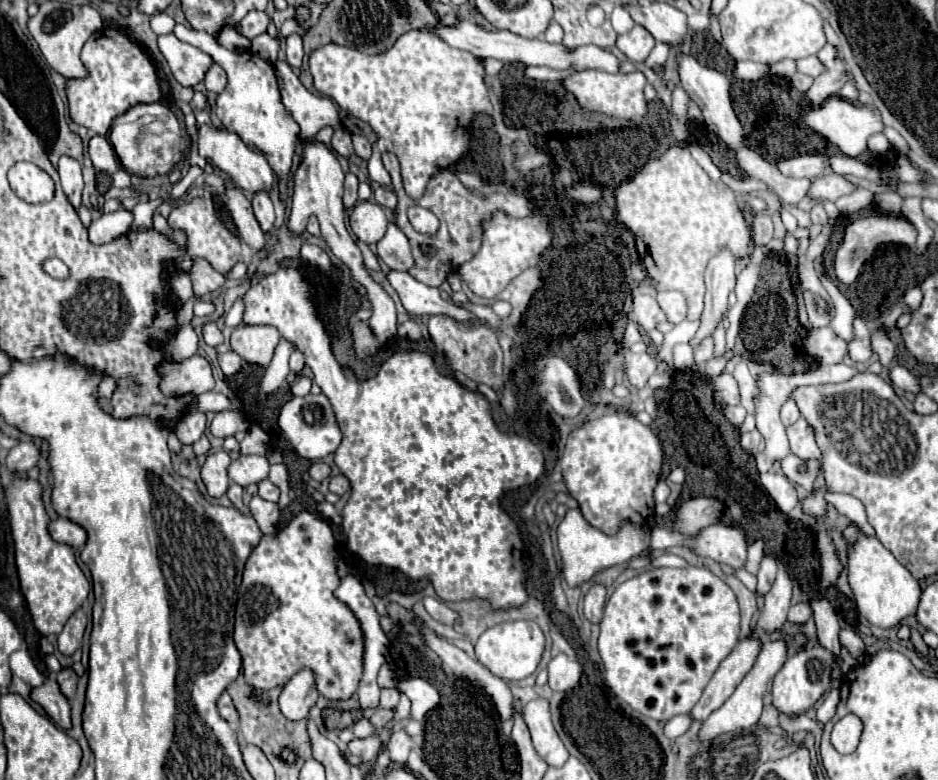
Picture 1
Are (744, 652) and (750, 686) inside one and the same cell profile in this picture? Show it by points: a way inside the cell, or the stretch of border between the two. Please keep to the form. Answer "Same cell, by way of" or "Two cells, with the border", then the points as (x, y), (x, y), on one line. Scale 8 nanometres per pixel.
Two cells, with the border (732, 694), (732, 692), (735, 692), (737, 685), (744, 679), (744, 676), (755, 665), (756, 656), (759, 656), (760, 648), (763, 648), (763, 645)

